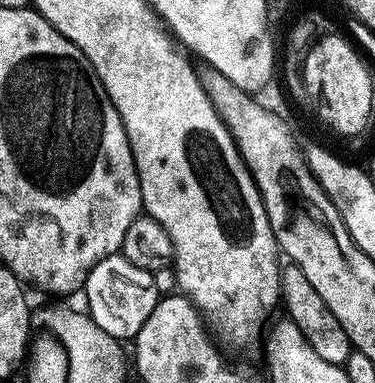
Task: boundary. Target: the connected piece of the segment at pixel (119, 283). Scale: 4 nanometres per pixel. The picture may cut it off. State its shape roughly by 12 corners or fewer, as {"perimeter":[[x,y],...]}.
{"perimeter":[[123,253],[84,281],[87,314],[117,340],[135,339],[161,291]]}

